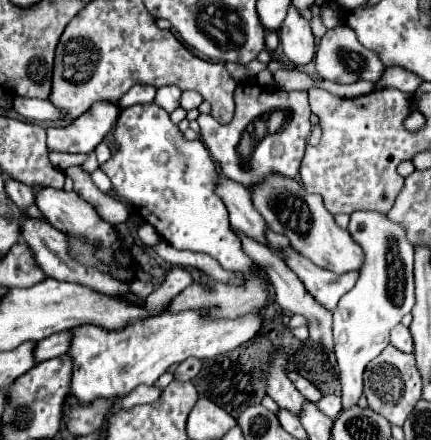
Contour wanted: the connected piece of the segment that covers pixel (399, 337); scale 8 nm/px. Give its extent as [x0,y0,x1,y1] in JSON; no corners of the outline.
[391,325,411,353]

